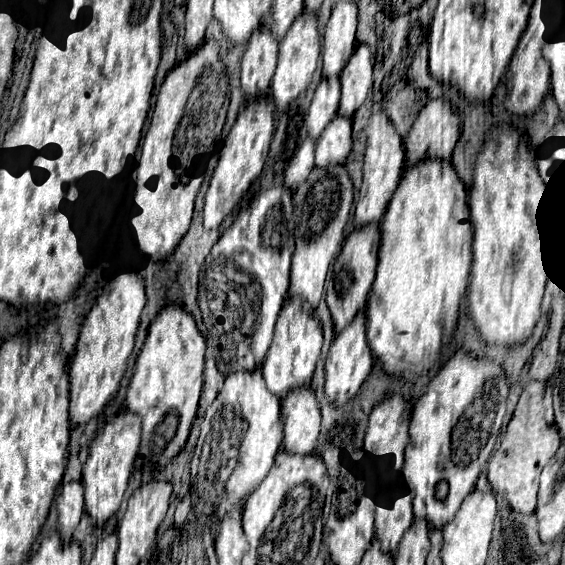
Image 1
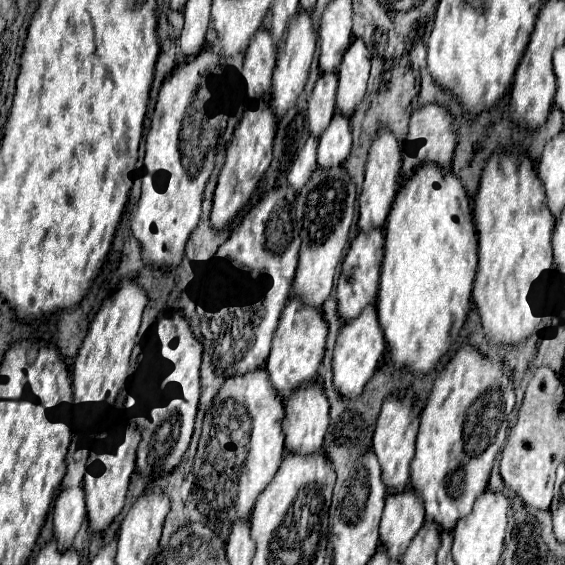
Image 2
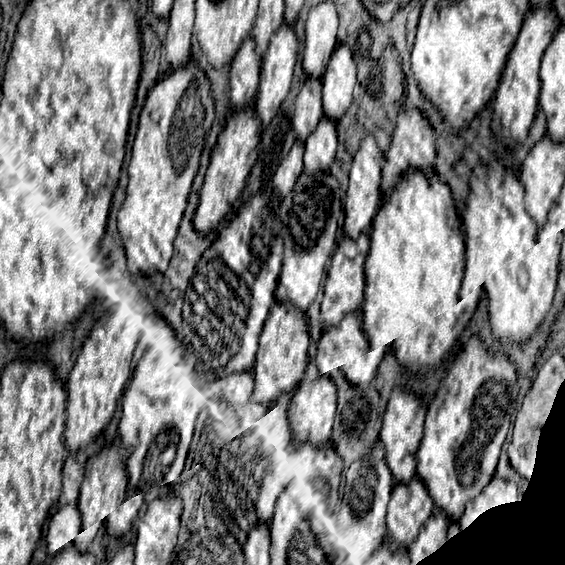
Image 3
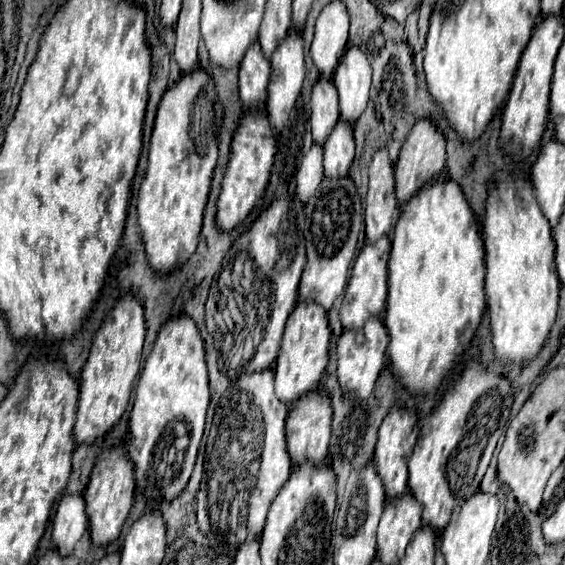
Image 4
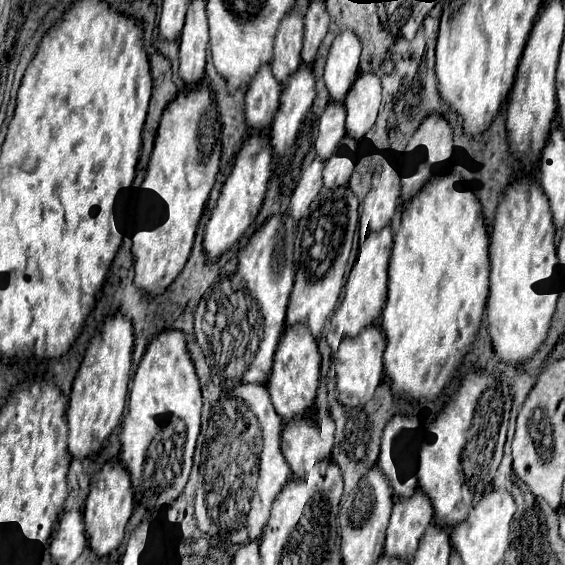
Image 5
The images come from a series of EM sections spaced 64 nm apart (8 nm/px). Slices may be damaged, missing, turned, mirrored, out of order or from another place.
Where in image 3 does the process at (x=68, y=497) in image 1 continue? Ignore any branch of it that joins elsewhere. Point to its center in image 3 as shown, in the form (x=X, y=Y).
(x=64, y=533)

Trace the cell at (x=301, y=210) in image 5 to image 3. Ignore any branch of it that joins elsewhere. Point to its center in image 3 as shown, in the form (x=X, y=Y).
(x=291, y=167)

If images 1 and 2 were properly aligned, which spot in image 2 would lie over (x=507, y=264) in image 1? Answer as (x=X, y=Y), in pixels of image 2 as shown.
(x=508, y=264)

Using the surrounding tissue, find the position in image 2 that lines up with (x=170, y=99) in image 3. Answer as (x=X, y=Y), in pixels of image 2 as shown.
(x=187, y=97)

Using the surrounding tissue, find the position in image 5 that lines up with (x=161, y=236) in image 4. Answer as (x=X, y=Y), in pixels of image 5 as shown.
(x=150, y=252)

